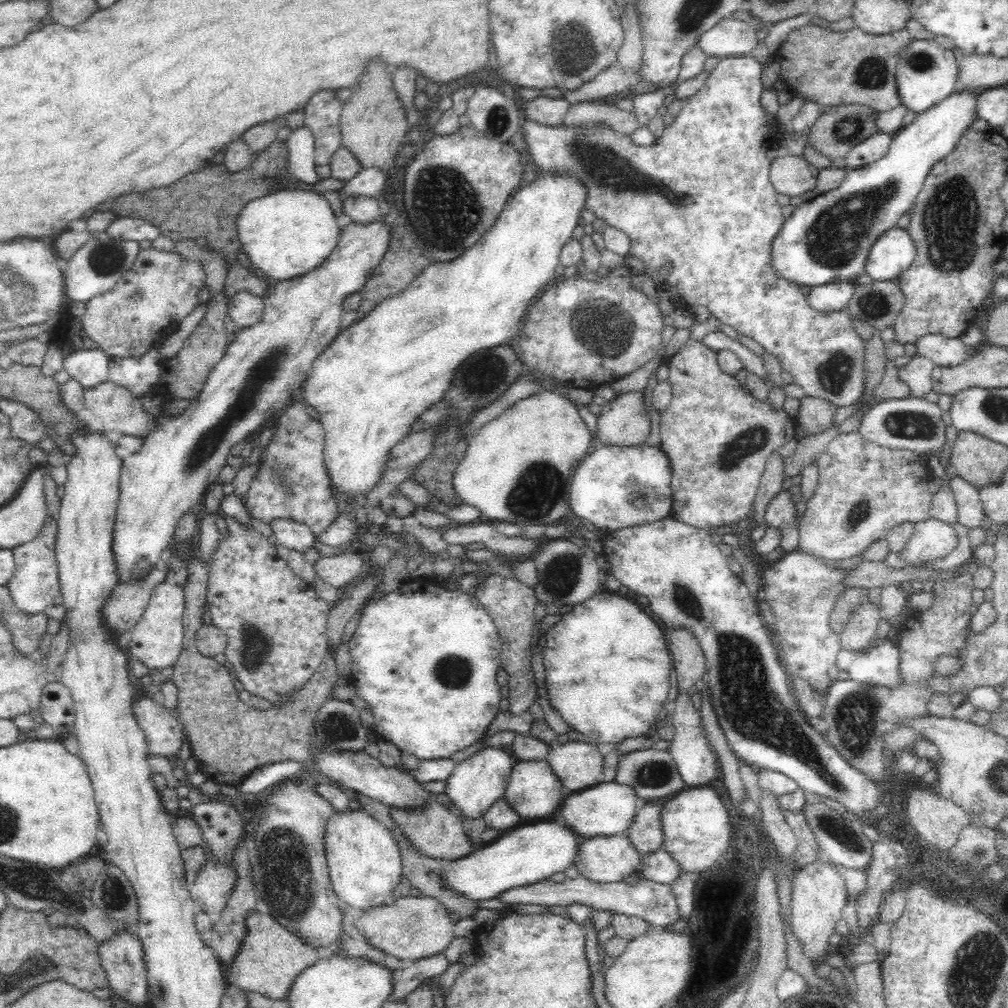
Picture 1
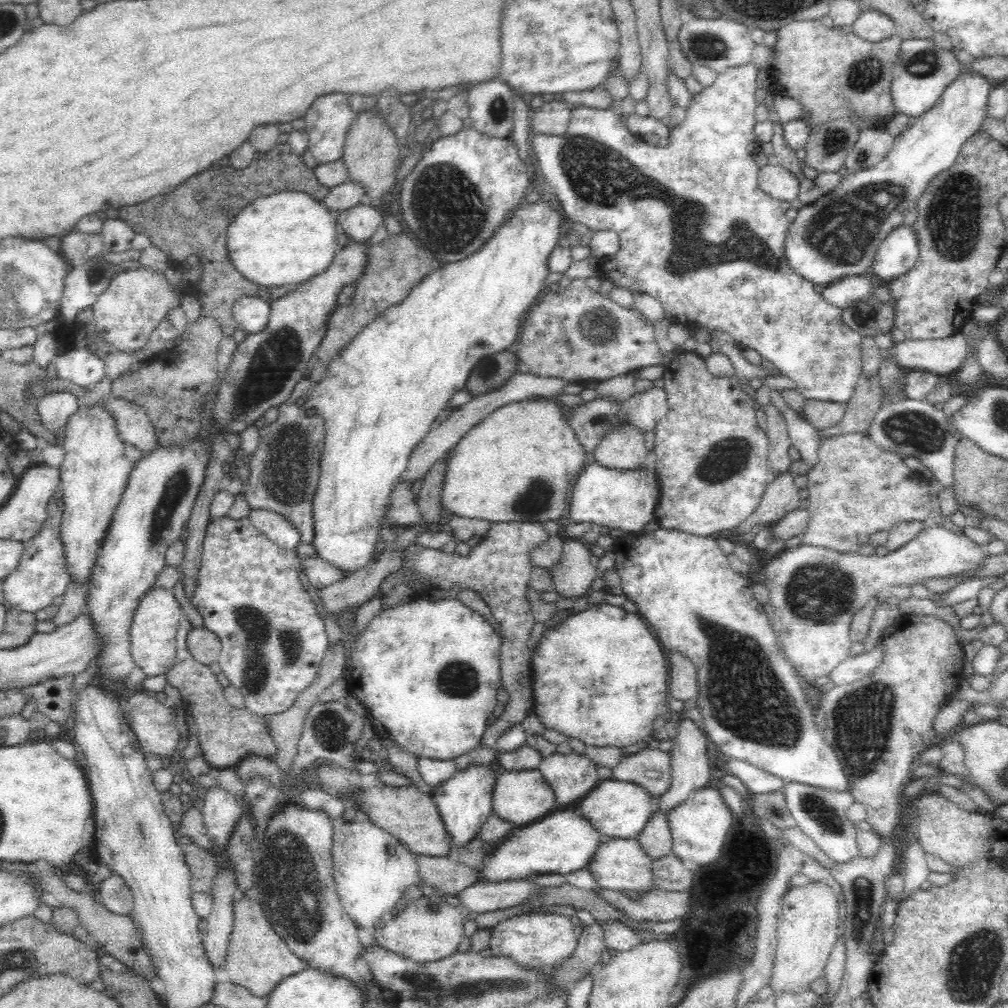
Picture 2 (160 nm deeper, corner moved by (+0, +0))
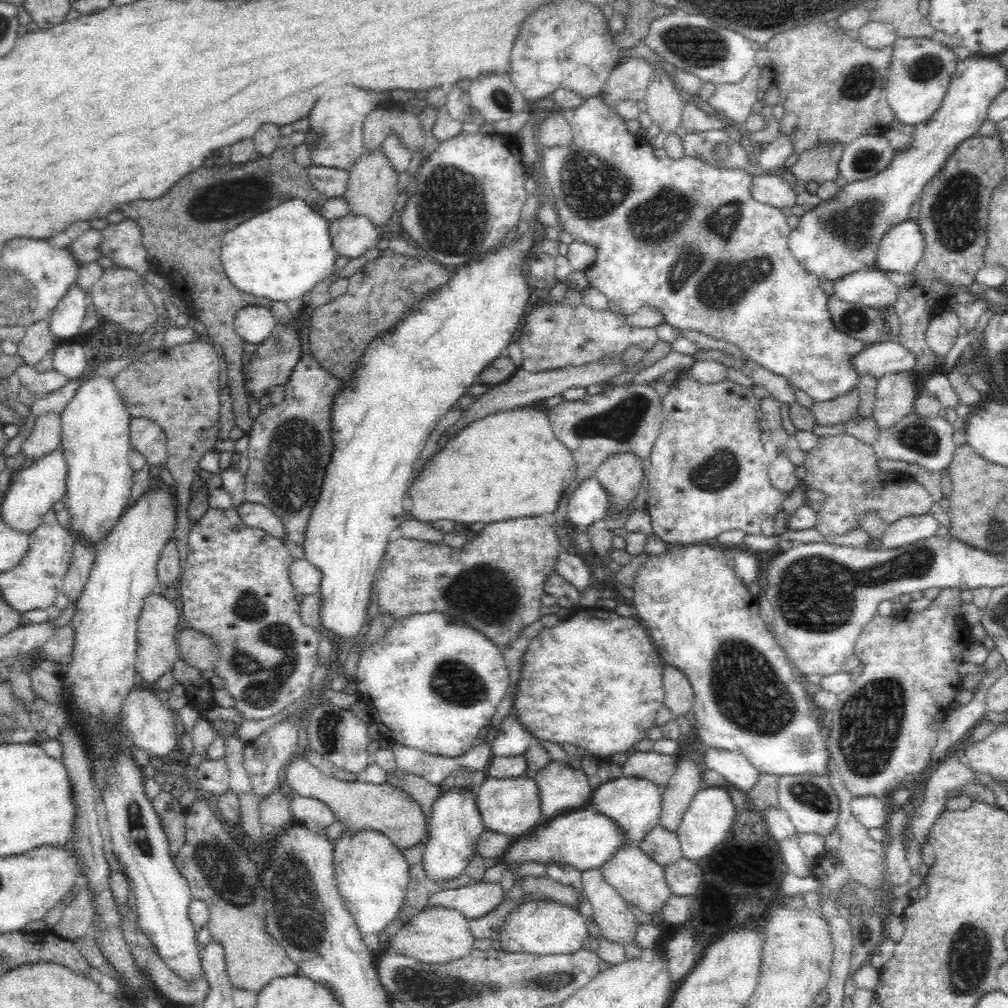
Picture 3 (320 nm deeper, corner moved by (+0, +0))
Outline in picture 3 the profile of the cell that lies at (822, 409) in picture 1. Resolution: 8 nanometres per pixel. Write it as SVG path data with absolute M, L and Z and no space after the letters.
M858 386L830 401L815 403L810 410L816 425L830 427L852 420L860 404Z

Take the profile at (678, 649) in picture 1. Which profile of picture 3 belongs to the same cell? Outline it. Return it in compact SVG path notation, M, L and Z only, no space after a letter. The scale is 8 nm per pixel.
M665 665L663 671L663 706L672 713L672 718L678 718L691 709L694 702L692 685L680 670L674 666Z

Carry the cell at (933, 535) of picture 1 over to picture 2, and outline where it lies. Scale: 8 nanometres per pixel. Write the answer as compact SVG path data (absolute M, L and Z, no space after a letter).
M926 523L926 528L917 538L904 546L878 556L862 555L856 552L838 552L822 546L801 544L797 548L785 548L762 569L762 584L769 590L769 603L774 612L770 618L771 627L776 633L786 660L793 666L796 675L803 682L813 684L818 678L828 677L838 664L849 655L853 643L850 636L850 623L854 614L860 612L871 598L885 596L891 586L915 586L923 584L925 578L956 579L975 578L975 572L981 567L989 554L985 546L975 544L962 533L950 532L944 526Z

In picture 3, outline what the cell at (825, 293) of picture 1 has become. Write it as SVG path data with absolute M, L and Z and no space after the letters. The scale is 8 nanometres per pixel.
M865 268L835 280L833 294L844 302L884 311L886 308L894 308L900 289L886 277L885 271Z

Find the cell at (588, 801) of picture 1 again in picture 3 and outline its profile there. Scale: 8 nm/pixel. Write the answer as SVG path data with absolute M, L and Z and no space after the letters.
M635 776L610 779L605 783L596 783L590 808L609 816L623 830L630 843L639 844L641 840L659 825L662 808L663 787L648 780Z

